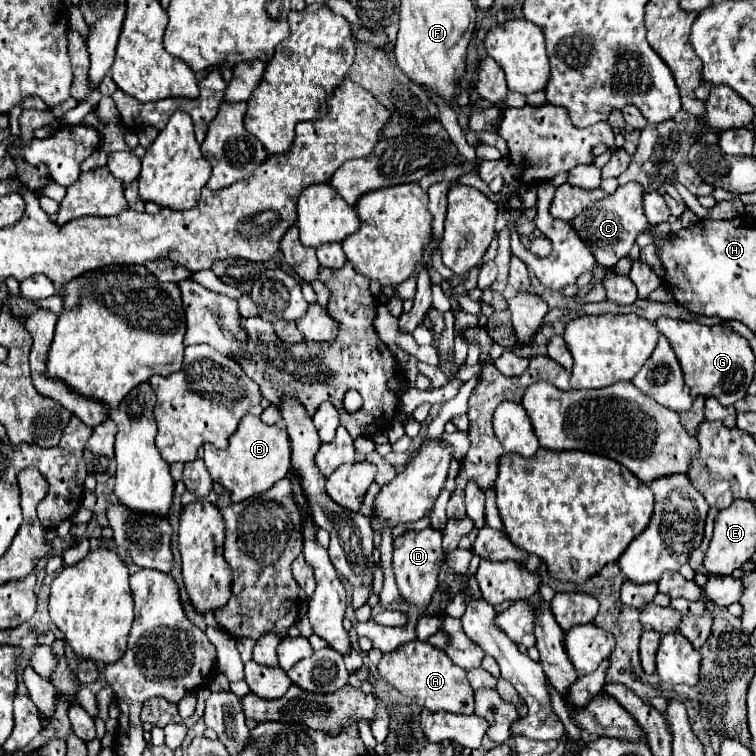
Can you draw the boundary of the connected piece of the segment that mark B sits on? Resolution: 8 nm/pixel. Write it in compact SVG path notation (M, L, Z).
M247 414L241 418L233 438L229 438L229 446L225 450L217 450L213 444L205 444L205 466L213 478L231 494L231 502L243 502L245 498L257 496L269 490L279 478L287 478L291 446L289 436L279 426L263 424L259 418Z

